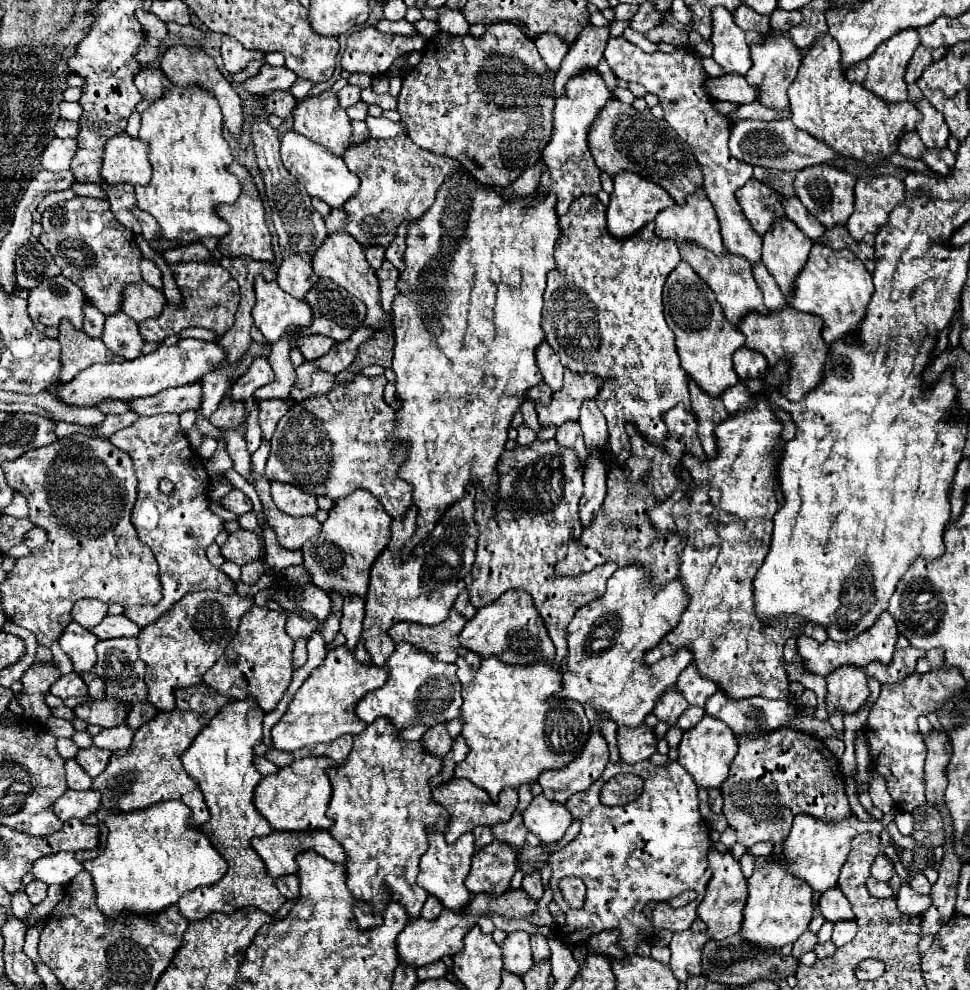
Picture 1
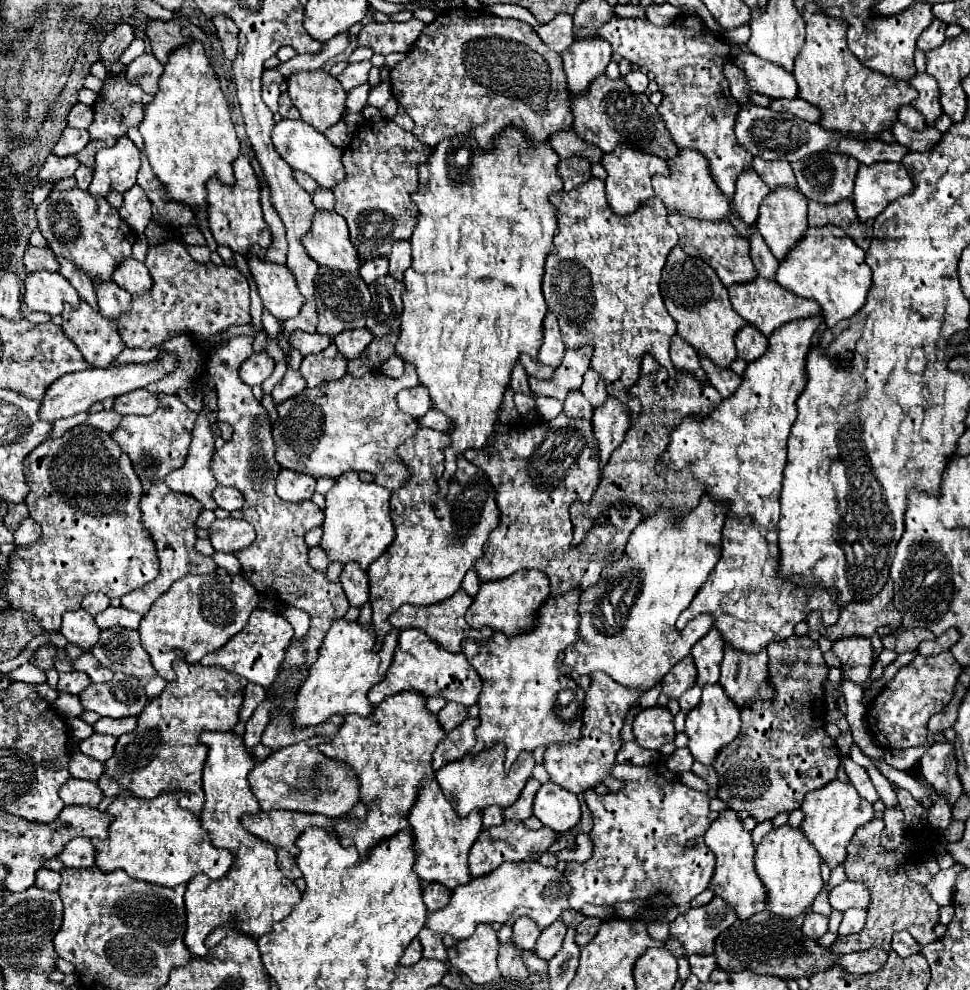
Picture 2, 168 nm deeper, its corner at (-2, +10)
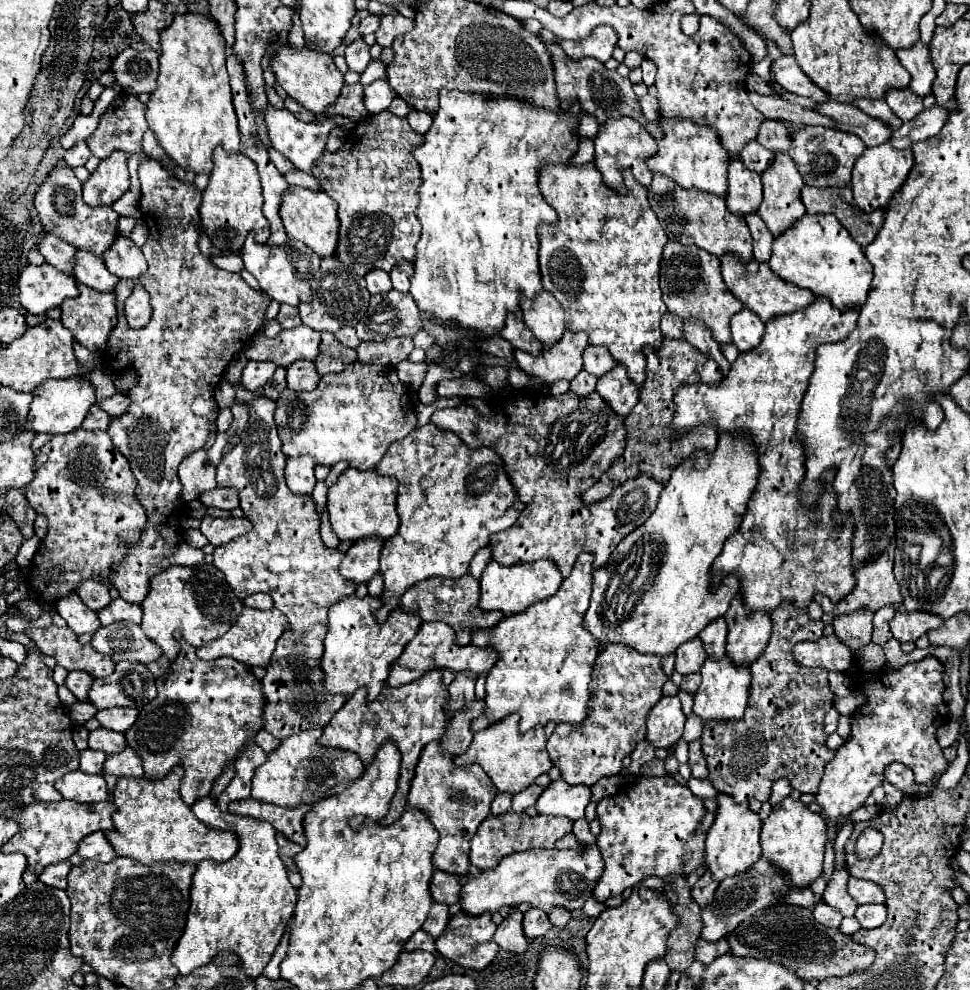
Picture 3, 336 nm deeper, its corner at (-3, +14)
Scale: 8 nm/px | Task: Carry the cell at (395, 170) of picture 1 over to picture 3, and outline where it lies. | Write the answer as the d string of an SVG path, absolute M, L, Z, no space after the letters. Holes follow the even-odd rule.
M390 111L376 113L360 121L334 153L324 153L314 167L314 177L322 189L338 203L340 239L336 259L352 267L358 275L374 269L390 271L398 261L414 261L414 245L420 225L414 215L418 207L420 169L412 151L424 137L410 129L406 119Z

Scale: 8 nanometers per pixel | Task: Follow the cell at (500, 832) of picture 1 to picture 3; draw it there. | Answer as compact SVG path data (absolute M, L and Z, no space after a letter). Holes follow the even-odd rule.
M544 773L544 775L540 775L532 785L528 785L522 793L514 795L514 797L512 797L512 811L522 813L522 811L526 811L526 807L534 805L536 799L540 797L540 793L546 789L548 783L550 783L550 777Z

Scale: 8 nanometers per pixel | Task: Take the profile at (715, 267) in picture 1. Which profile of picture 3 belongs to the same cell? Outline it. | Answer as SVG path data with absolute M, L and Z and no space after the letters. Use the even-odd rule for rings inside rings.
M654 175L648 197L654 213L658 213L658 219L662 221L662 227L670 239L682 245L696 245L716 257L724 257L724 253L730 251L742 263L752 261L750 229L744 217L734 217L734 213L726 209L726 201L722 197L714 193L698 193L698 189L678 189L674 181L668 181L668 177L662 175Z

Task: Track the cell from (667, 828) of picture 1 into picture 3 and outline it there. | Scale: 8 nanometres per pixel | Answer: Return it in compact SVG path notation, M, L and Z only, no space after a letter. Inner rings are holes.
M638 777L632 783L626 783L618 789L616 795L608 795L598 801L598 821L600 821L600 835L598 835L598 849L604 859L604 871L598 883L592 889L592 897L600 903L604 903L608 897L622 895L624 889L634 887L636 883L644 881L646 877L660 877L666 879L670 875L682 875L694 873L698 869L706 867L706 855L704 855L704 841L706 833L696 833L698 825L702 823L706 815L704 801L696 797L686 785L680 785L674 777Z

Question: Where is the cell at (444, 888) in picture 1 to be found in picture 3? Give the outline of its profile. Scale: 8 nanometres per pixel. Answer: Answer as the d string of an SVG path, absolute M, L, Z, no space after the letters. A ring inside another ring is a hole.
M432 741L424 747L416 765L412 789L408 793L408 805L424 811L428 821L440 833L440 841L432 857L432 865L436 869L460 877L468 873L468 839L472 839L480 823L490 815L490 803L494 797L494 785L490 785L490 777L486 777L478 765L464 765L454 769L452 757L440 753L438 741Z

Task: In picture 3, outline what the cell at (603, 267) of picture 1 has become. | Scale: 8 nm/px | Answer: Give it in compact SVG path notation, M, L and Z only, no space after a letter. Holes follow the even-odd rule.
M594 163L588 165L544 165L540 171L540 191L544 199L556 209L558 223L554 227L542 224L538 228L542 237L540 247L540 271L542 285L550 291L556 301L566 311L566 329L568 331L584 331L590 337L590 345L608 347L610 355L618 365L626 365L628 377L640 389L644 385L644 357L642 349L646 345L660 349L662 347L662 331L660 319L668 311L662 293L658 287L660 277L660 261L664 245L668 243L668 235L660 225L660 219L650 209L648 191L642 187L632 173L624 173L624 183L628 187L626 195L612 193L602 181L600 171Z

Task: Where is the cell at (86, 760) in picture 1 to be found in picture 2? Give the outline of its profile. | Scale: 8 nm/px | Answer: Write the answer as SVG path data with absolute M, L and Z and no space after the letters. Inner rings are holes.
M93 733L91 737L87 737L87 739L83 739L79 743L79 749L85 755L89 755L89 757L105 763L113 755L115 743L117 743L117 739L111 737L111 735L97 735L97 733Z

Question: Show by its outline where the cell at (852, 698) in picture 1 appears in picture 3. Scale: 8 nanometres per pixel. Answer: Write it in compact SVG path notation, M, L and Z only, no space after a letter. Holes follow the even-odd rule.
M854 613L854 617L834 617L836 637L850 649L860 651L872 639L872 613Z

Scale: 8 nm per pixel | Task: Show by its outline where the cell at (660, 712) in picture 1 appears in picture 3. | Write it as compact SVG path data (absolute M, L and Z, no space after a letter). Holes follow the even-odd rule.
M696 637L694 641L686 641L686 645L678 647L676 667L674 667L674 669L676 669L680 675L698 673L704 661L706 661L706 653L704 653L702 641Z

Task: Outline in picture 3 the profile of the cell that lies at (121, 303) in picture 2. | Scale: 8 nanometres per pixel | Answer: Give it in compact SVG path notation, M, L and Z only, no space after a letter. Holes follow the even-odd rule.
M78 251L76 257L76 269L74 269L74 277L76 281L84 283L86 287L100 291L100 293L110 293L116 289L118 285L118 277L114 277L102 259L94 257L94 253L86 253L86 251Z

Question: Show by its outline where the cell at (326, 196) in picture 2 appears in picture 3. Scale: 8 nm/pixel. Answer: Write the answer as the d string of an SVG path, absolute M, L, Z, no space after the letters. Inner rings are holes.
M294 171L286 175L286 181L290 185L298 185L298 187L306 187L306 189L320 189L318 187L318 179L314 179L310 173L302 173L302 171Z

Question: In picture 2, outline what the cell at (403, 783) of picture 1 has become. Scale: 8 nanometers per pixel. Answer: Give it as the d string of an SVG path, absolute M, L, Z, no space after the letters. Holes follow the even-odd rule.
M401 693L387 697L381 705L375 705L369 717L345 715L339 733L331 743L319 745L319 751L327 757L345 761L357 773L361 781L361 801L367 805L367 819L347 821L337 819L335 829L341 835L341 845L351 843L359 853L367 855L373 845L393 837L401 829L409 829L407 815L417 799L417 791L423 779L435 777L431 767L431 755L437 743L443 739L437 715L427 709L427 699L417 697L417 693Z

